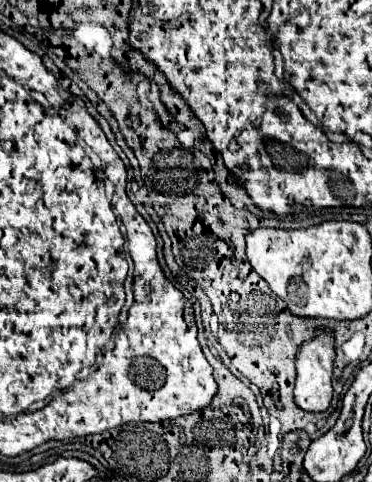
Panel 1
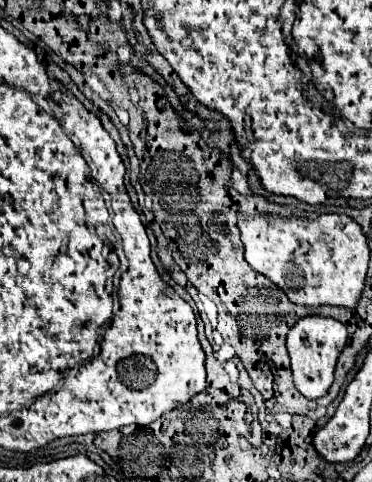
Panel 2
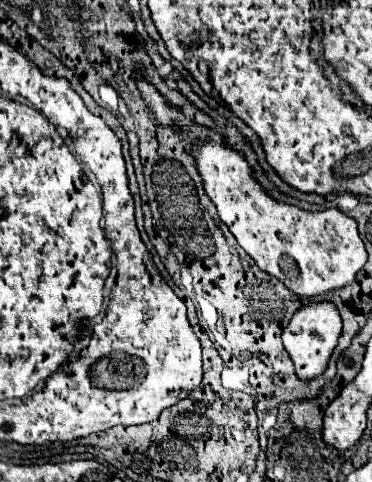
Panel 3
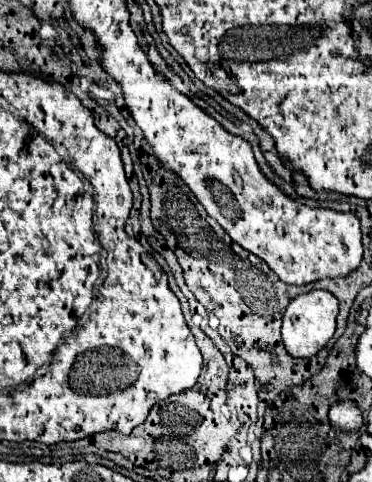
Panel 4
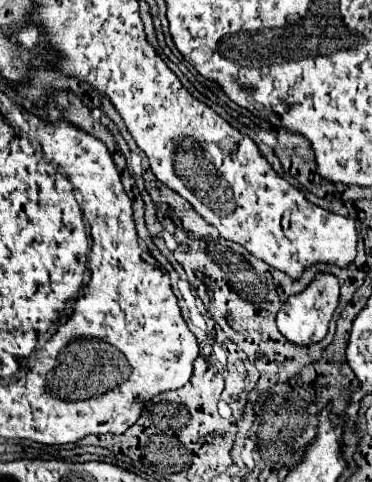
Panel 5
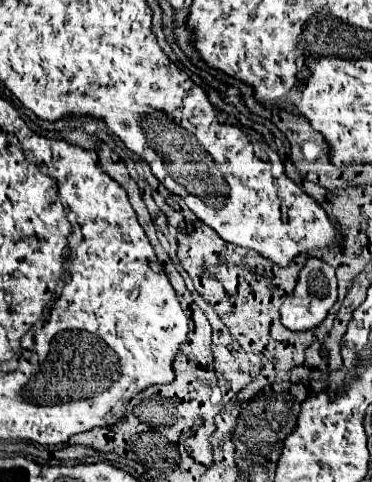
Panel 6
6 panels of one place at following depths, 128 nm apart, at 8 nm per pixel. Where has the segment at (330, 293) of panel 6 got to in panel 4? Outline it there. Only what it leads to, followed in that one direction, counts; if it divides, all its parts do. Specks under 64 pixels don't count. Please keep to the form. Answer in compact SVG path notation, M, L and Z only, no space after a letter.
M312 290L308 294L296 296L282 318L282 338L286 350L294 358L310 358L316 356L326 342L334 336L336 330L336 316L338 316L338 300L328 290Z

